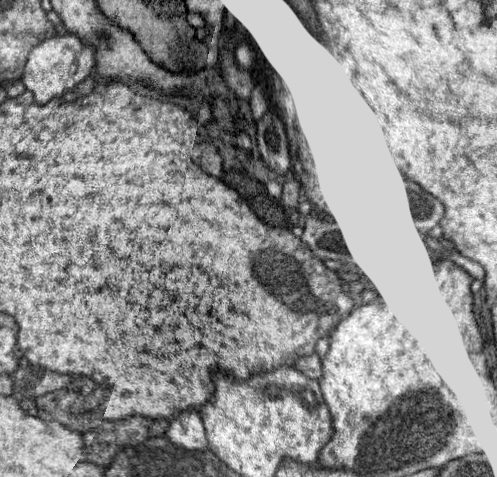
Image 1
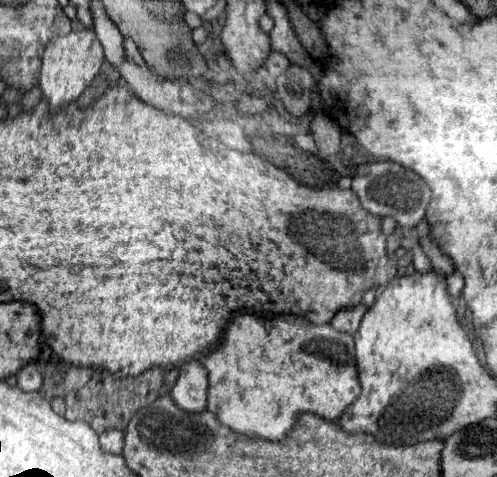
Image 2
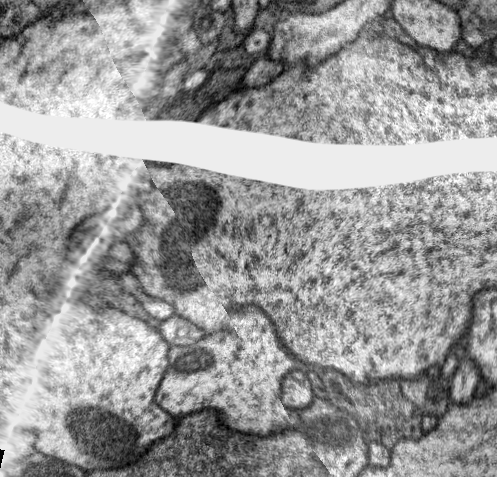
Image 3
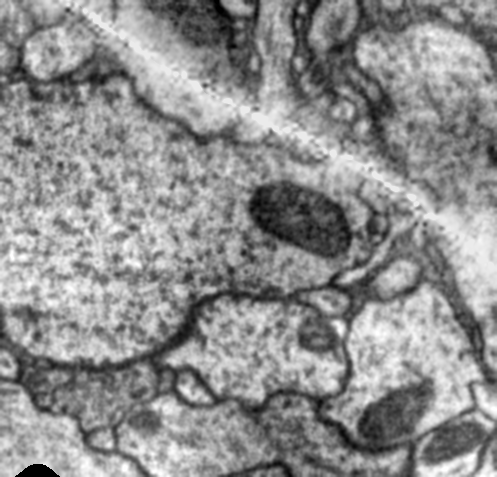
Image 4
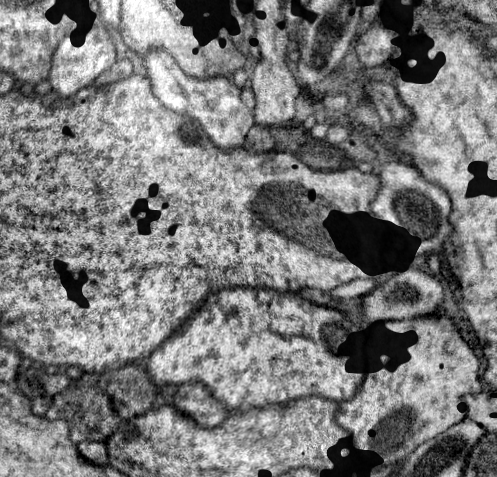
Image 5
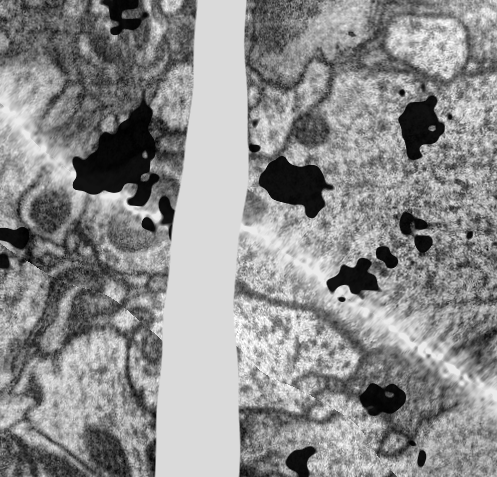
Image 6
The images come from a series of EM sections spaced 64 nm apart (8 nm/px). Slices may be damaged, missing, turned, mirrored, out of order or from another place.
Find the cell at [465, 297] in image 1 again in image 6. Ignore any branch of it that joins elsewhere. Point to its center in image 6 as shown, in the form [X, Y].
[86, 399]

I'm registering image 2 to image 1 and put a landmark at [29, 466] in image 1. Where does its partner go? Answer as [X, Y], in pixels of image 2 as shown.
[59, 470]

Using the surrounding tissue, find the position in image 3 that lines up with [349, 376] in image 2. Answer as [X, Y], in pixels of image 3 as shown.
[166, 386]

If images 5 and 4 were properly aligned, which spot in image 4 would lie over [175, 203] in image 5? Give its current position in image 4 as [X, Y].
[157, 202]

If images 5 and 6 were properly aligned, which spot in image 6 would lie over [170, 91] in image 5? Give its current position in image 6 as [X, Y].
[319, 91]

